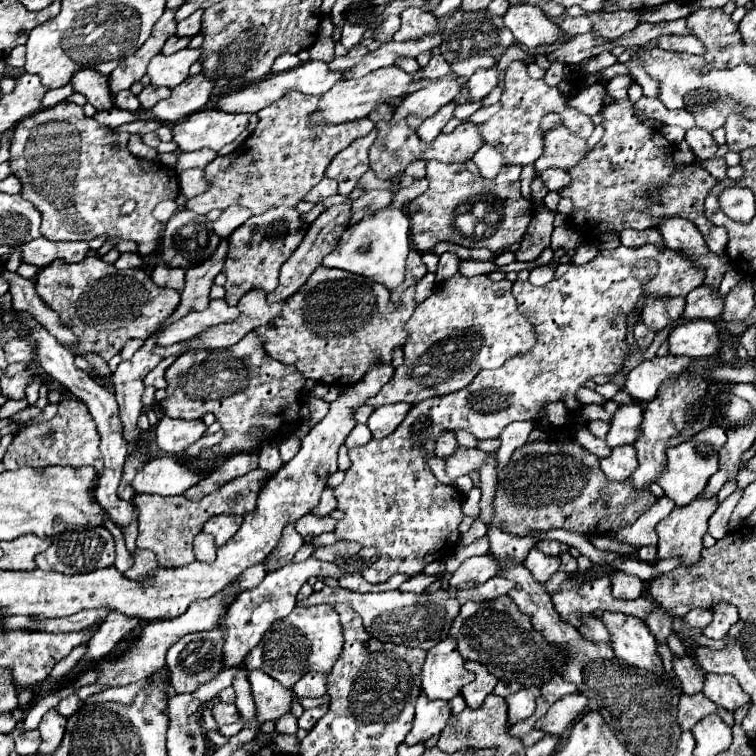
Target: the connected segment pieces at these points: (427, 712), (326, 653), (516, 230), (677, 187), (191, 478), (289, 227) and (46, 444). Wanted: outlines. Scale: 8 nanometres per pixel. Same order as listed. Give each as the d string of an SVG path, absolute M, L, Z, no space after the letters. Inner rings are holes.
M421 693L415 705L413 729L405 737L405 745L425 743L429 737L439 735L449 717L451 713L447 711L447 701L431 701Z
M295 607L291 615L277 619L271 625L271 631L263 635L255 651L247 655L247 669L261 669L273 679L277 679L283 687L293 687L305 673L319 671L329 673L335 665L335 659L343 649L343 629L339 623L339 615L333 607Z
M427 161L427 179L429 189L407 205L411 217L411 239L417 251L423 253L439 241L499 251L501 247L509 247L523 239L527 225L531 223L533 205L521 195L521 167L509 165L497 175L497 179L487 181L467 171L463 163ZM465 209L471 209L471 213L477 217L473 235L465 235L455 227L455 219L465 213Z
M617 75L611 81L607 81L605 89L607 89L607 95L615 99L615 105L613 107L607 105L601 111L603 119L605 119L601 123L605 127L605 135L595 145L595 151L587 153L585 159L581 159L573 169L569 169L569 173L573 175L573 181L571 181L571 185L563 187L563 191L559 191L561 197L569 197L575 203L571 223L577 229L583 227L585 231L589 229L593 235L601 235L605 231L623 231L625 227L631 227L631 229L655 227L655 219L659 219L659 215L683 215L685 219L691 219L695 223L695 227L699 227L709 251L721 255L727 247L727 231L725 231L725 227L713 225L703 213L703 201L705 201L707 193L715 187L717 179L697 163L691 163L687 167L673 165L673 145L659 131L655 131L655 129L643 125L639 119L635 119L633 107L627 99L627 89L631 83L633 83L633 79L629 75ZM647 191L657 191L657 195L647 197Z
M159 457L149 461L135 473L131 487L137 493L159 493L159 495L183 495L189 487L199 483L205 475L185 467L175 457Z
M275 207L263 215L247 219L247 223L237 227L227 239L229 253L221 269L221 273L227 277L225 301L229 305L237 305L239 299L251 289L263 289L271 293L277 287L281 265L299 247L299 241L301 241L299 229L305 229L305 227L307 223L299 221L299 213L293 207Z
M65 399L59 403L59 411L51 421L33 423L21 429L13 437L3 457L3 467L19 469L23 465L31 465L31 467L49 467L49 465L85 467L85 465L91 465L95 473L99 475L103 469L103 457L99 451L99 435L95 431L95 423L87 411L87 405L79 399Z

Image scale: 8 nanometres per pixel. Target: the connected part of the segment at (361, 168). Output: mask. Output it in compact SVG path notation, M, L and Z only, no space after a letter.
M373 129L367 137L357 139L355 143L351 143L351 147L343 149L327 167L325 175L339 183L339 195L349 195L359 183L361 175L369 169L367 151L373 145L375 137L377 137L377 131Z

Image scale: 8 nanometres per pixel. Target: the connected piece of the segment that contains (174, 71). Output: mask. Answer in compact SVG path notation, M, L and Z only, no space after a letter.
M181 49L173 55L155 55L147 67L151 85L155 87L177 87L189 75L189 67L199 59L201 49Z

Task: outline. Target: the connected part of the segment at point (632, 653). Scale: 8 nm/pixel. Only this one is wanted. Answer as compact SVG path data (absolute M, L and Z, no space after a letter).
M623 613L599 615L611 631L611 649L631 667L647 669L653 675L663 675L663 663L657 653L657 643L645 623Z

